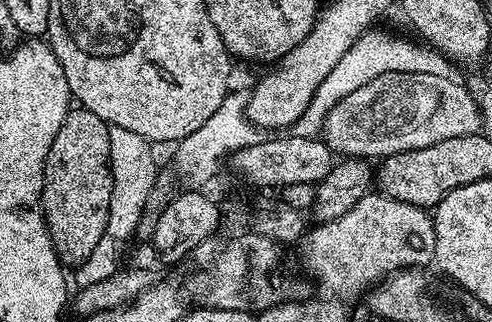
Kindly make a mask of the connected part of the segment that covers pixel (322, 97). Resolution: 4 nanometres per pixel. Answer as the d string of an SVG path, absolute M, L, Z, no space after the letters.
M376 31L364 33L349 48L347 55L343 55L343 59L339 59L339 63L335 63L331 75L327 75L327 79L323 79L323 83L319 87L319 91L315 91L307 111L303 111L303 115L298 119L295 133L303 137L314 136L324 126L325 117L335 103L342 101L347 95L351 95L351 91L359 91L359 87L371 83L371 79L382 77L384 73L448 74L450 62L432 48L426 47L424 44L421 45L412 45L409 41L396 41L389 33L376 33Z

